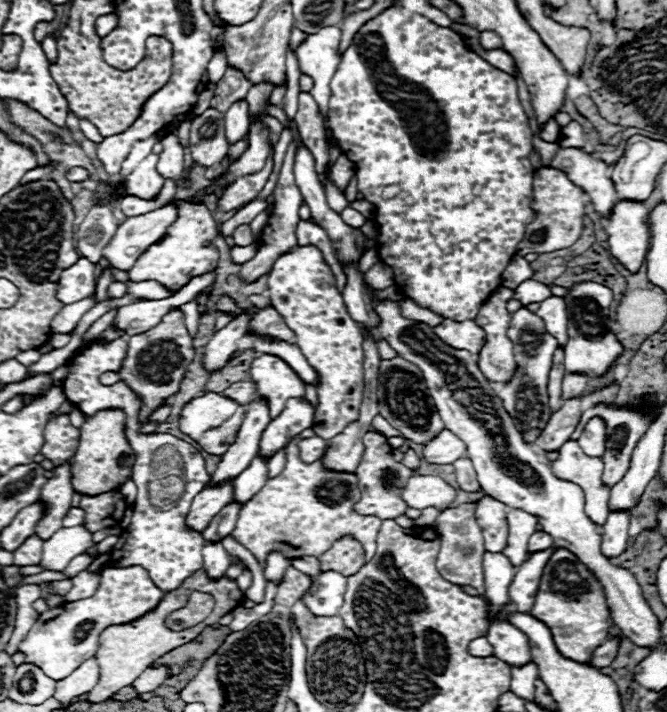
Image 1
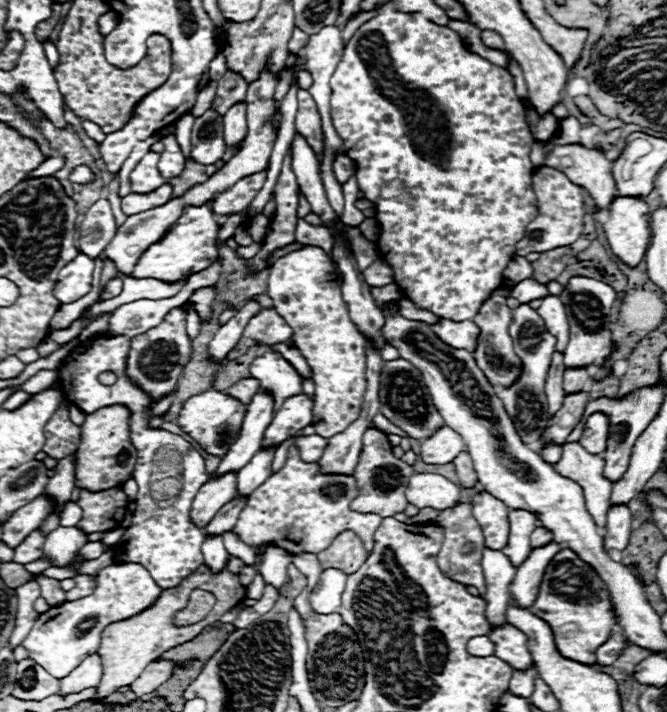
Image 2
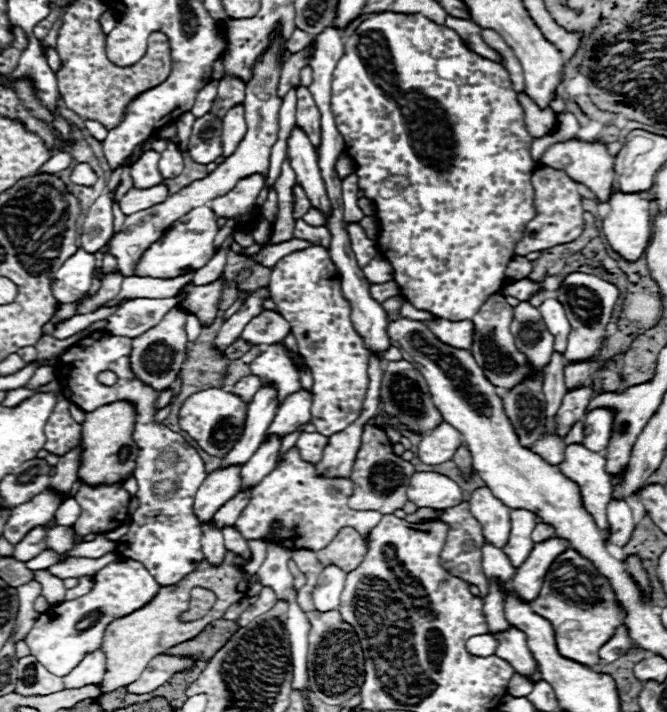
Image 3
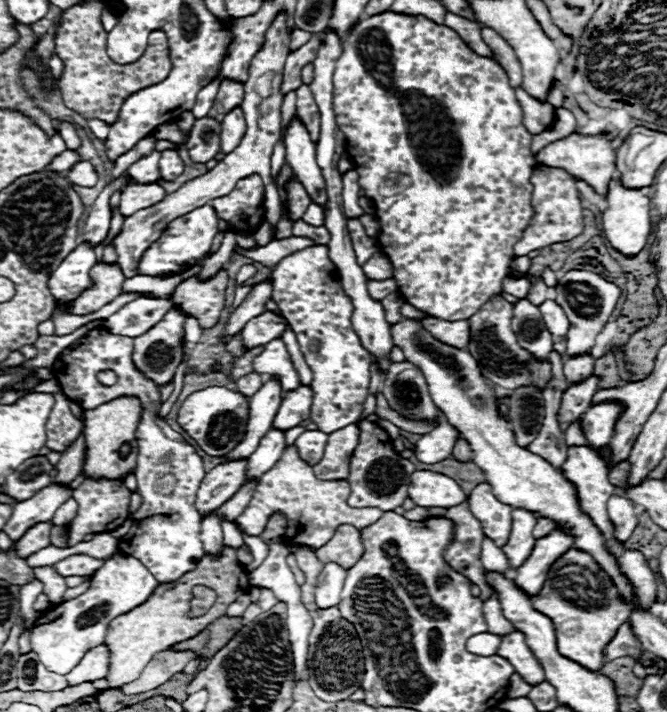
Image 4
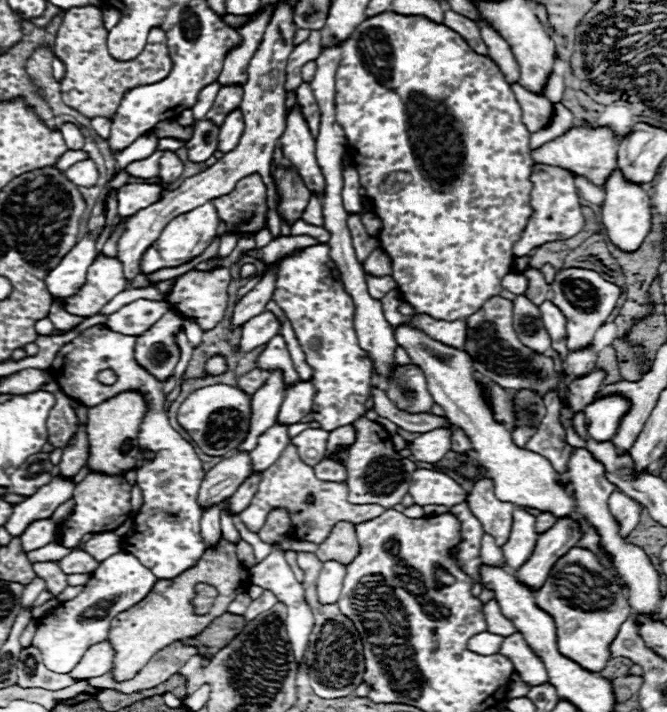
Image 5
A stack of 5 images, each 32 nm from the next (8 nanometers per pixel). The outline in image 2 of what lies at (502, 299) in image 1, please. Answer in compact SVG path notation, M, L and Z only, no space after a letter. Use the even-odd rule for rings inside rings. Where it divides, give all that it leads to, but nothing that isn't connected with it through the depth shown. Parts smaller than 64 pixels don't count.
M500 288L496 290L480 308L480 312L474 316L474 324L480 328L480 340L476 344L474 350L474 358L480 364L480 370L484 372L484 376L488 376L488 380L492 380L492 384L496 386L512 386L516 382L516 378L522 374L522 362L518 358L518 354L514 352L514 344L512 344L512 336L508 334L508 326L512 322L512 310L506 306L506 298L508 298L508 288Z

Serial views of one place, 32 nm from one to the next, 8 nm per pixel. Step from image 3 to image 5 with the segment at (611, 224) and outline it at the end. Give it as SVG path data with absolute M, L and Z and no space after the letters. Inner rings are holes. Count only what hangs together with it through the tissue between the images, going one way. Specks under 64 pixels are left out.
M616 168L606 184L604 184L604 204L602 204L602 226L606 228L606 234L610 236L610 240L622 248L622 250L636 250L642 240L646 238L646 234L650 232L650 198L648 194L642 190L640 184L632 184L624 178L624 174L620 172L620 168Z

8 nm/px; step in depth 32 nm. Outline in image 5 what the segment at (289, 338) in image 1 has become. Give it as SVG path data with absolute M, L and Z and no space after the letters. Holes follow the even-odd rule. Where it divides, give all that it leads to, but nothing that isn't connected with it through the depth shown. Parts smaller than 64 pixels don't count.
M262 312L260 316L254 316L244 324L242 338L238 344L238 352L250 352L262 344L266 344L270 338L274 338L280 332L280 322L272 312Z

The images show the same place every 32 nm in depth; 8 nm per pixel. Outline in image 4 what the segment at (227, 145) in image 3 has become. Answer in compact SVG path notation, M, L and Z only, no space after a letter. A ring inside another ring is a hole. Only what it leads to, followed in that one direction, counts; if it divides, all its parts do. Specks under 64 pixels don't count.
M234 108L232 112L228 112L228 116L224 116L222 120L222 132L220 132L220 150L222 154L232 152L246 130L246 122L244 122L244 114L240 108Z

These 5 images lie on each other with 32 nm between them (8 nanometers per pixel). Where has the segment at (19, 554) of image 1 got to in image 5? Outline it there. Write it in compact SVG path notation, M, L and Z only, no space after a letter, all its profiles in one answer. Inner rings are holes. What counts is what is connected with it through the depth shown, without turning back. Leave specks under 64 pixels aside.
M44 518L44 520L34 520L24 532L22 532L22 548L26 552L42 548L46 544L50 544L54 540L54 520L52 518Z

